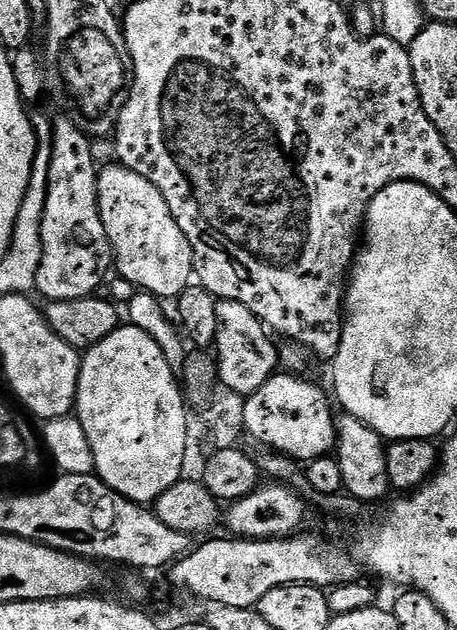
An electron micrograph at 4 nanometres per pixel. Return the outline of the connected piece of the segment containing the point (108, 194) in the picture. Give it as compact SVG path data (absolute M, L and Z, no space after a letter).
M113 165L114 167L103 166L98 172L98 212L104 225L104 233L110 242L113 262L116 264L116 271L119 271L130 283L135 283L138 289L161 301L177 300L178 296L184 293L184 289L191 286L195 278L194 254L192 245L188 245L188 237L176 225L172 213L168 209L168 201L140 173L130 171L127 167Z

